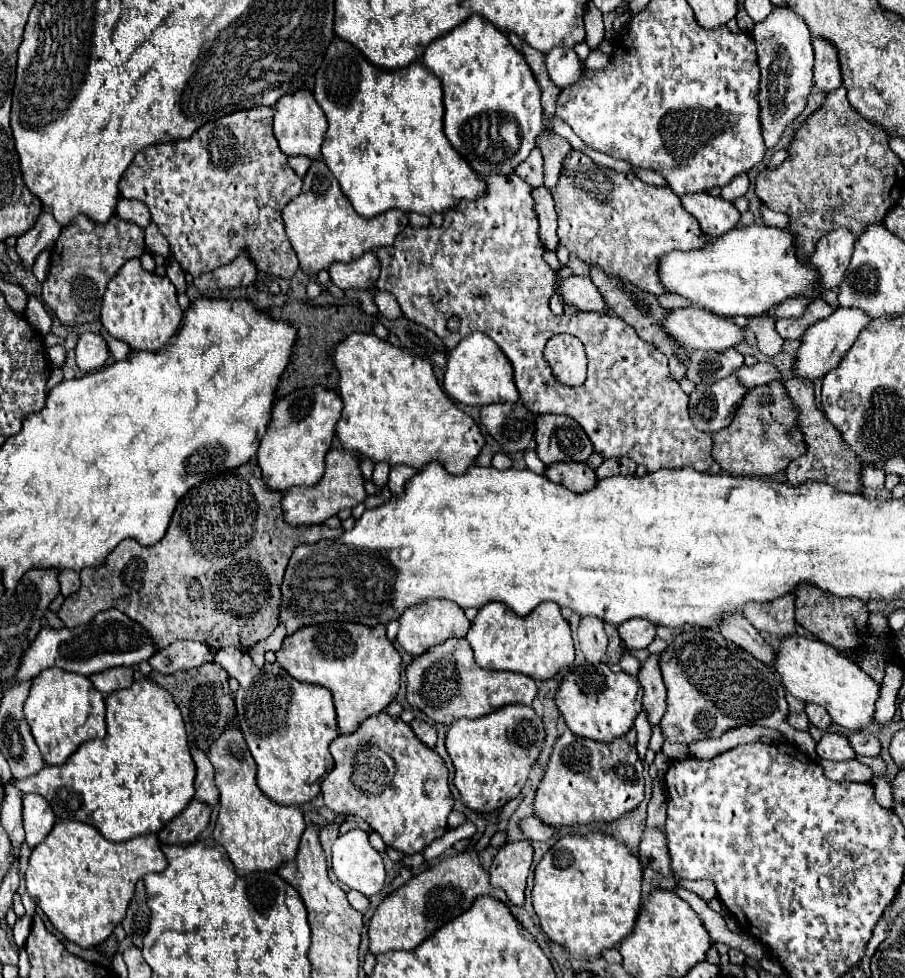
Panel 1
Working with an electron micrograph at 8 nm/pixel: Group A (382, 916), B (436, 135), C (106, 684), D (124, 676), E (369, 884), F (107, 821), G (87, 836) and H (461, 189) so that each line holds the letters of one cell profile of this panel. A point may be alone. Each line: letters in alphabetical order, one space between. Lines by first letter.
A
B H
C D
E
F
G

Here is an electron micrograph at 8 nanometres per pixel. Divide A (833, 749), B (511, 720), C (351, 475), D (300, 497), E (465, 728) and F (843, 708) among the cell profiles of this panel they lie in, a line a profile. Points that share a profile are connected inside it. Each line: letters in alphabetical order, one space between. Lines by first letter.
A
B E
C D
F

